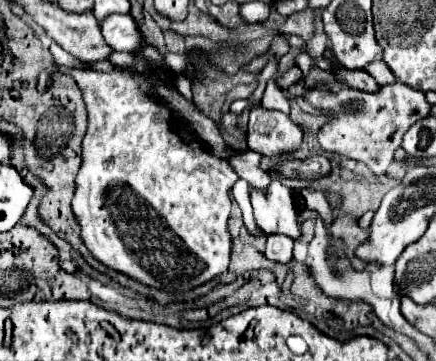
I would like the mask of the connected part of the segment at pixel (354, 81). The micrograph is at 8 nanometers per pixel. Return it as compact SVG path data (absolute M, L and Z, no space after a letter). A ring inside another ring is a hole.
M335 62L335 68L331 70L331 74L339 80L339 82L345 82L347 86L355 88L355 90L363 90L363 92L371 92L375 88L379 88L379 84L373 80L373 76L365 70L347 70L343 66L339 66Z

